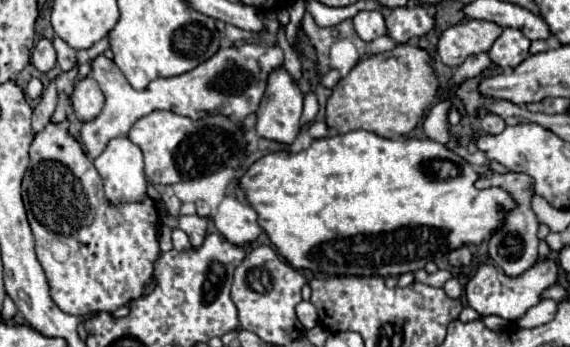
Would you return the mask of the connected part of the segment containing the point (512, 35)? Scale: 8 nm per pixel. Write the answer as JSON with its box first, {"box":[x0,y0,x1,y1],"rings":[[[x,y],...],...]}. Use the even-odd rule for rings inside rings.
{"box":[489,29,531,69],"rings":[[[503,29],[501,37],[489,49],[489,57],[501,69],[517,67],[523,59],[529,57],[531,41],[519,29]]]}

